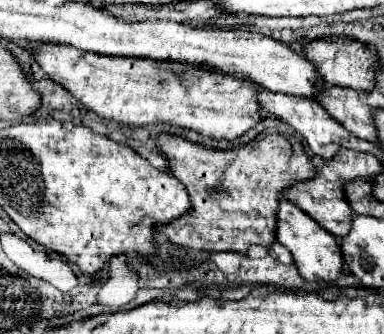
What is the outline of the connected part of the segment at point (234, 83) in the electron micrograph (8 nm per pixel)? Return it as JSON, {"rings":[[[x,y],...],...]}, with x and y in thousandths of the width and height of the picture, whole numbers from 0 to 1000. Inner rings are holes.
{"rings":[[[109,141],[94,159],[94,183],[120,213],[120,225],[177,266],[203,302],[271,356],[292,356],[318,374],[406,374],[438,368],[469,386],[500,386],[516,404],[563,416],[563,422],[615,422],[641,392],[661,386],[688,344],[672,308],[672,278],[682,260],[635,237],[615,237],[589,219],[563,219],[536,201],[495,201],[458,183],[401,183],[401,177],[349,177],[349,171],[292,171],[292,165],[245,165],[229,153],[193,153],[193,141]]]}

